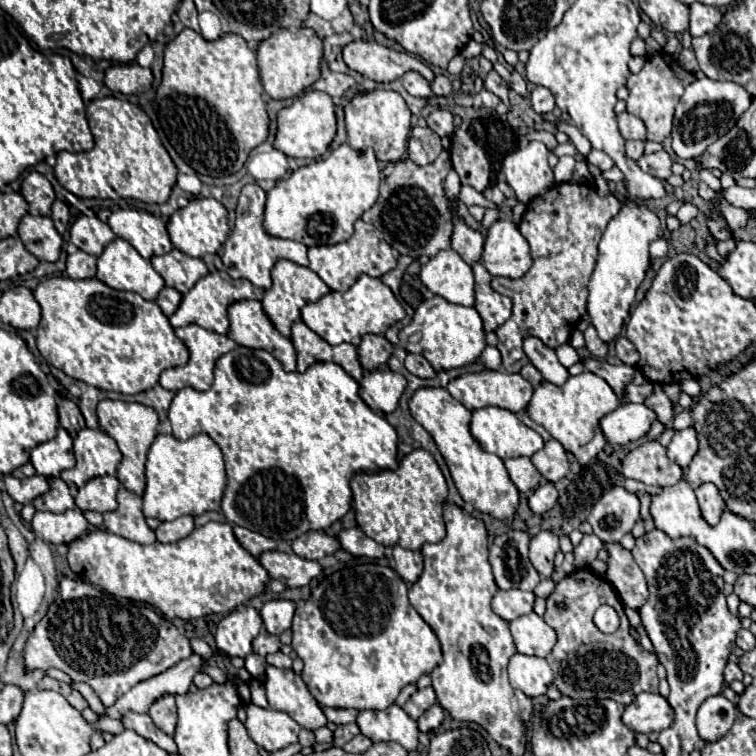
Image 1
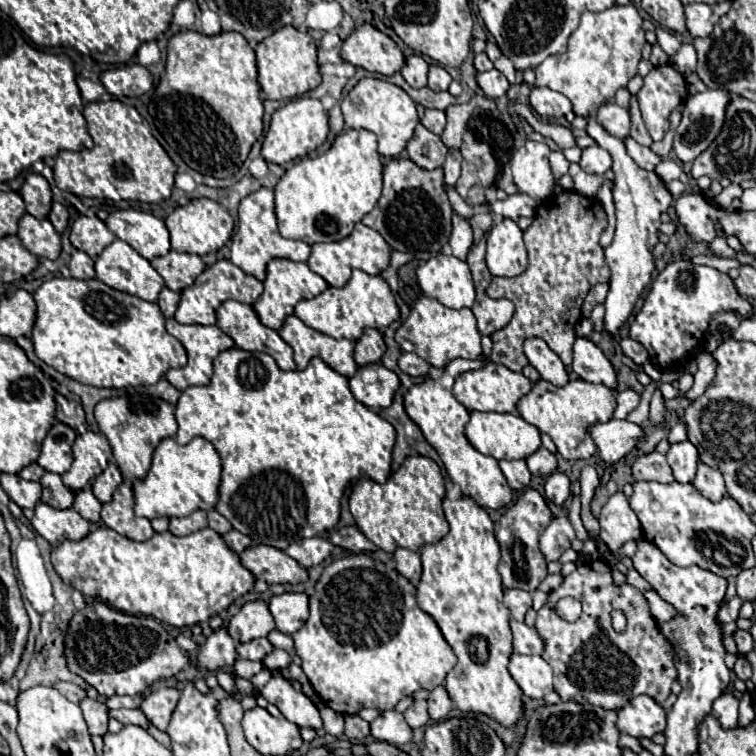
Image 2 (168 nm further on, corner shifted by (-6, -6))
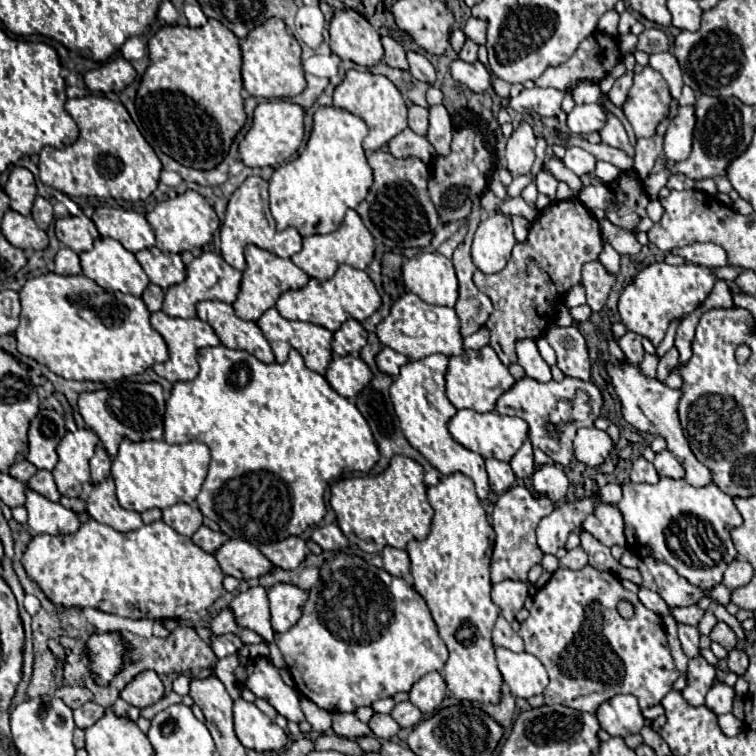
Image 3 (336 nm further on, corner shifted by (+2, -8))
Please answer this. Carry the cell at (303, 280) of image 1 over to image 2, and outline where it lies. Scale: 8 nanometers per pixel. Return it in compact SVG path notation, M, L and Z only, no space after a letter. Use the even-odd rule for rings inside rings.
M275 258L267 264L267 278L263 282L265 292L261 294L261 298L253 304L259 320L273 330L281 330L285 324L285 318L291 316L295 312L295 306L305 298L311 300L313 296L319 296L323 290L329 288L329 284L317 276L315 272L309 270L307 264L303 262L293 262L293 260L285 260L285 258Z

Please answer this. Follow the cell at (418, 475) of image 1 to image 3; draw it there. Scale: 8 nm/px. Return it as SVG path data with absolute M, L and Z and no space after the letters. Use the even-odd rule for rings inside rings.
M393 456L387 470L377 476L337 480L331 486L331 508L345 538L373 554L379 554L385 546L403 550L409 540L425 540L433 520L433 508L423 482L423 466L405 456Z

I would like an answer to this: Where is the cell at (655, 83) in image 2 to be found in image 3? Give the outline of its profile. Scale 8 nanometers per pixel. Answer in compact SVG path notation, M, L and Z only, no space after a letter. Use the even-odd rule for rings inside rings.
M645 66L635 74L633 86L623 104L623 114L631 122L637 138L655 136L657 124L669 112L669 86L659 72Z

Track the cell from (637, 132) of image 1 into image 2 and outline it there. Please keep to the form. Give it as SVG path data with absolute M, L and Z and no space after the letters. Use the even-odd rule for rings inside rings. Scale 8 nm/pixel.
M607 104L599 108L597 114L599 122L605 126L605 130L617 138L627 138L629 130L631 130L631 116L625 108L617 106L617 104Z

